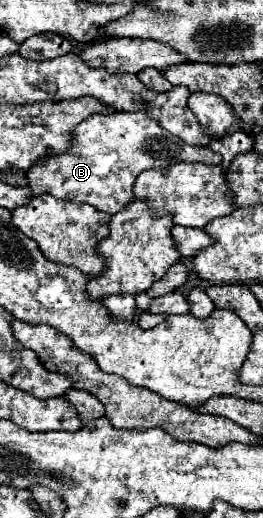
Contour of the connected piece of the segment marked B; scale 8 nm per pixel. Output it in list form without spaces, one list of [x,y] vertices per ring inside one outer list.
[[[112,113],[112,115],[90,115],[86,117],[82,123],[78,123],[72,131],[72,141],[70,147],[60,153],[60,155],[48,155],[46,161],[36,163],[28,169],[28,187],[34,195],[42,195],[48,193],[56,199],[66,199],[66,201],[74,201],[74,203],[88,203],[92,207],[96,207],[98,211],[104,213],[118,213],[122,211],[126,205],[130,205],[134,201],[134,181],[140,175],[140,171],[146,169],[158,169],[158,167],[168,167],[172,163],[178,161],[188,161],[188,163],[206,163],[206,165],[218,165],[222,161],[222,157],[214,151],[210,151],[208,147],[200,147],[200,145],[188,145],[182,139],[178,139],[176,135],[166,133],[160,123],[156,119],[150,119],[146,113]]]

